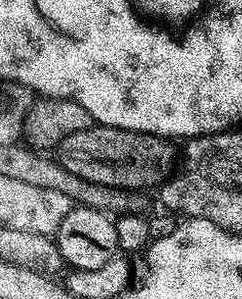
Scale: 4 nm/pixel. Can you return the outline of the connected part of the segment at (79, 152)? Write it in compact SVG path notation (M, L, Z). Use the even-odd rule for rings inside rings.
M95 124L88 130L64 138L56 149L56 159L64 170L86 182L127 190L149 190L167 179L175 167L176 152L170 149L170 144L169 139L147 132Z

